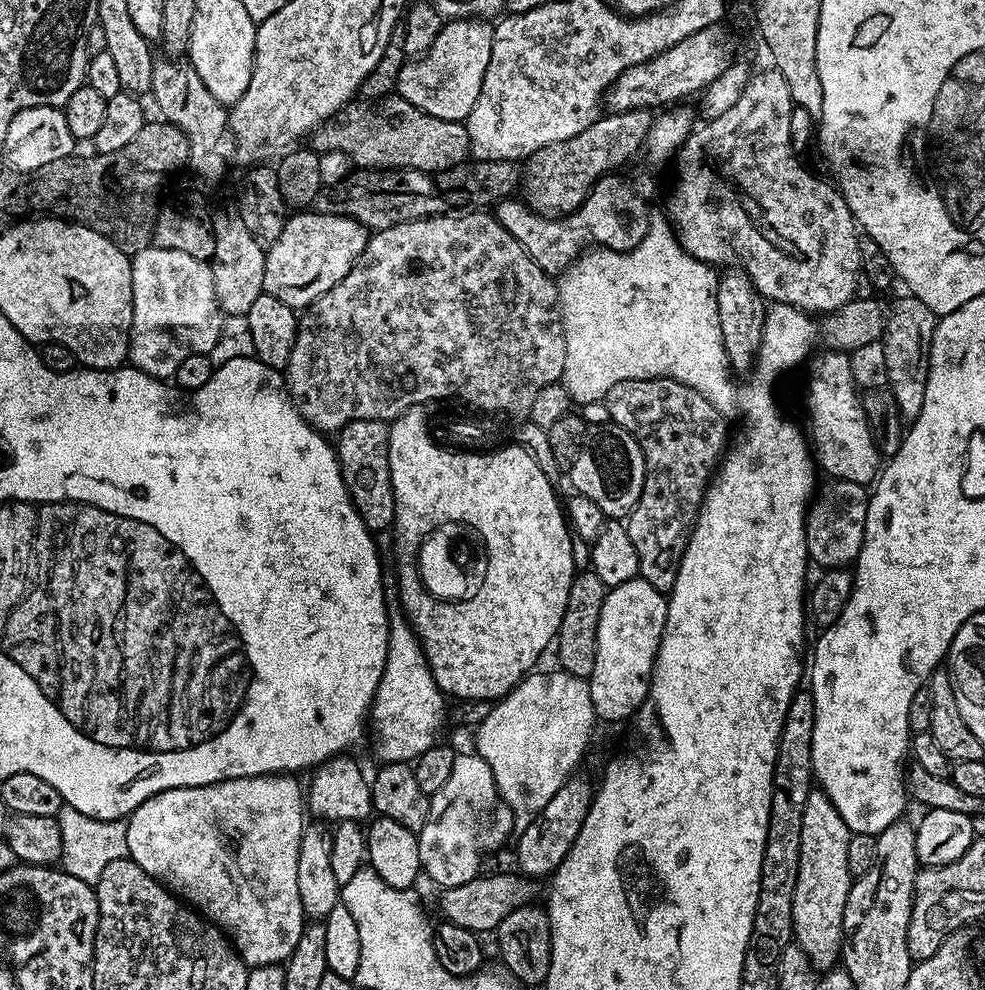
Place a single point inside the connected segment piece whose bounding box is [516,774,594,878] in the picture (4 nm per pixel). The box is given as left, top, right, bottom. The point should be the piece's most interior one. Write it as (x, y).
(547, 838)

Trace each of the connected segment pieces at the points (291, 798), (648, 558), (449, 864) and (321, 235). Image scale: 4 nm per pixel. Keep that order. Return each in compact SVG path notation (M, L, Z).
M277 774L275 776L234 778L217 784L194 786L193 788L171 788L146 798L146 802L142 802L142 806L138 806L132 811L132 815L127 817L126 846L130 859L138 866L142 866L142 870L146 870L146 874L150 874L160 881L169 892L191 905L205 920L215 924L231 940L233 948L243 958L245 964L252 968L264 967L267 964L283 965L287 962L294 946L298 946L298 938L306 923L304 907L294 890L294 885L298 882L298 846L306 823L306 792L302 784L300 788L300 784L296 780L299 779L292 774Z
M627 380L618 382L608 391L607 419L617 424L622 430L629 432L638 442L644 455L644 481L642 494L626 517L630 542L634 542L634 550L638 553L639 579L650 582L658 591L665 594L671 592L684 547L692 535L692 526L700 513L704 502L704 493L708 491L710 477L717 471L718 465L729 443L726 418L698 390L686 386L677 380Z
M475 754L457 755L454 770L450 770L450 779L442 790L431 796L432 805L426 826L418 833L420 838L420 866L423 875L429 876L441 889L462 886L462 882L470 882L475 876L481 875L480 859L484 852L492 852L500 848L508 840L514 829L514 817L508 804L500 797L494 782L494 774L490 774L490 766L482 757Z
M308 210L305 216L300 216L300 214L293 215L292 219L289 220L286 230L282 230L282 234L277 240L271 241L267 245L266 255L264 261L266 262L266 274L264 275L264 291L267 295L278 298L282 302L286 302L291 308L297 310L307 309L308 305L316 301L319 296L326 294L330 289L337 284L342 282L342 278L346 278L348 271L358 263L360 256L364 253L364 247L368 244L368 238L370 235L369 229L358 223L356 220L352 220L349 216L341 216L339 214L333 214L331 211L328 212L312 212L316 210Z

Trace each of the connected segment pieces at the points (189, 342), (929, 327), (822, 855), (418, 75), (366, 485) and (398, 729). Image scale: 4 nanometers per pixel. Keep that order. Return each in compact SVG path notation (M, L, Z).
M150 246L135 253L132 261L132 333L128 339L128 360L131 367L161 378L175 377L178 366L194 354L208 354L224 332L226 314L220 309L214 290L214 274L209 261L194 258L186 250L170 250Z
M904 294L888 315L882 343L886 350L888 386L898 402L900 417L906 422L916 420L925 401L926 378L929 377L930 346L936 329L937 315L919 296Z
M813 790L806 798L806 806L802 806L802 846L792 899L792 934L794 943L820 970L835 965L832 963L835 960L837 963L842 956L842 918L846 914L846 898L854 879L846 866L846 846L850 846L852 835L828 795Z
M449 19L425 55L407 61L396 79L397 95L424 113L450 121L465 121L481 93L482 78L493 52L493 25L485 19Z
M351 420L339 429L337 440L334 440L336 457L340 463L340 473L346 490L368 527L368 531L379 534L393 527L396 523L394 510L394 490L390 482L390 462L388 461L389 425L383 420Z
M400 614L388 617L388 661L382 670L380 685L376 696L372 699L370 709L370 736L376 739L376 756L380 764L406 764L415 762L426 750L430 750L438 742L436 736L446 724L446 697L434 682L428 659L420 649L420 639L412 631L412 625Z

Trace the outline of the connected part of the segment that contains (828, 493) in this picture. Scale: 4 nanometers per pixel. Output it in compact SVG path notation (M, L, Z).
M832 480L821 487L811 501L805 519L808 555L817 569L848 568L855 565L864 541L864 523L868 509L869 489L858 482Z

